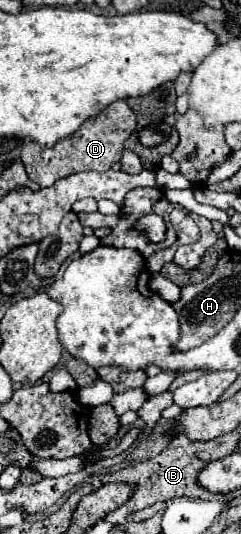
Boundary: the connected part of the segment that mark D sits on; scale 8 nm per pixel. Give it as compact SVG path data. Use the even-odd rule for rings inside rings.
M116 101L100 117L84 121L84 125L64 141L56 143L52 149L40 149L34 141L26 141L22 147L22 163L26 167L28 177L38 183L40 187L50 187L54 181L64 179L72 173L80 171L106 171L116 161L122 159L124 153L124 141L132 135L136 129L136 115L128 107L126 101Z

